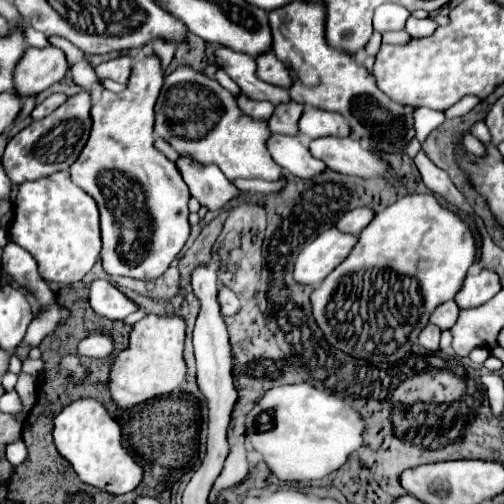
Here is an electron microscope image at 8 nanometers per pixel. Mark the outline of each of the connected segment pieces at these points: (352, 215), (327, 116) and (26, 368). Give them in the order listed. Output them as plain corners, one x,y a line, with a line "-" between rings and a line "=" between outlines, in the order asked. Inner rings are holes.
354,208
338,220
336,228
344,230
344,232
350,232
350,234
360,234
372,222
374,214
376,212
372,208
=
304,108
300,116
300,134
306,138
322,138
322,136
350,136
350,128
346,120
338,112
328,112
320,108
=
27,358
21,367
21,372
25,372
31,375
39,375
42,373
44,369
44,363
41,359
33,360
31,358

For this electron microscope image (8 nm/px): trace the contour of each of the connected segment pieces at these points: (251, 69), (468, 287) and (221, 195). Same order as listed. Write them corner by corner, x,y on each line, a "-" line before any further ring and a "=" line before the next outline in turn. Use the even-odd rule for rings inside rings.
220,46
214,52
216,64
228,72
228,76
240,86
242,92
246,92
254,100
268,100
274,106
280,102
288,102
288,90
280,86
272,86
256,76
256,60
248,54
240,54
234,50
228,50
226,46
=
484,268
478,274
468,274
462,290
456,294
456,304
460,308
474,308
488,302
500,292
500,278
496,272
=
178,156
176,166
188,184
190,194
208,210
218,210
240,194
236,186
212,164
200,166
190,156

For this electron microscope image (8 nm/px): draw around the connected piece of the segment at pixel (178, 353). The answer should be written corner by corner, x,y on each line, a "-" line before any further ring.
148,314
144,320
134,324
130,332
130,342
124,350
118,352
118,358
110,374
110,392
116,406
130,408
154,396
178,390
188,376
184,362
184,338
186,338
186,320
178,314
176,316

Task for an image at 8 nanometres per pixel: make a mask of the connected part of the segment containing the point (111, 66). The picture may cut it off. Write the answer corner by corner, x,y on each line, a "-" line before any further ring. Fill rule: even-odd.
118,56
108,62
102,62
96,66
98,78
112,78
120,84
126,84
132,72
132,58
130,56

